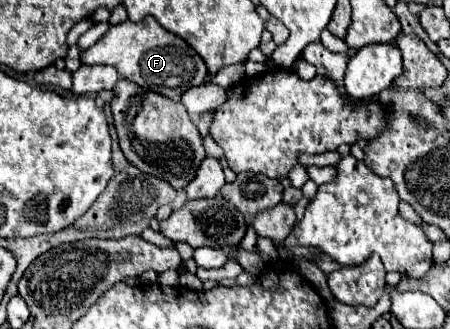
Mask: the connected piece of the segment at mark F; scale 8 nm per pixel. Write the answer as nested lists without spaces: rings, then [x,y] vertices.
[[[153,16],[137,24],[125,20],[117,26],[111,26],[101,40],[97,40],[91,48],[81,50],[81,64],[115,66],[119,78],[133,80],[143,88],[153,88],[153,92],[163,94],[167,98],[181,98],[187,88],[203,84],[207,76],[207,66],[199,58],[199,54],[189,48],[189,44],[179,36],[165,32]]]

